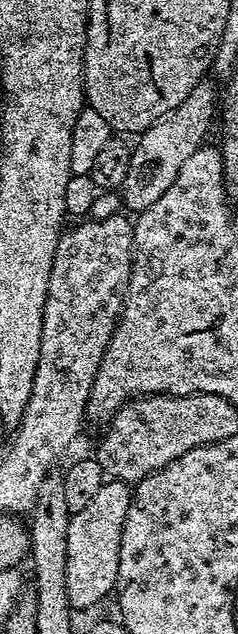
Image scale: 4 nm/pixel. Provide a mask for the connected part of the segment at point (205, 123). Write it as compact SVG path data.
M204 80L189 92L189 96L185 96L185 100L181 100L181 104L177 104L177 108L165 112L161 120L138 135L136 142L139 143L134 143L131 163L121 187L123 205L128 211L138 212L161 200L162 194L173 185L173 180L177 180L177 172L181 172L185 160L189 160L189 156L208 141L207 133L210 130L212 133L216 118L217 86L211 80Z

